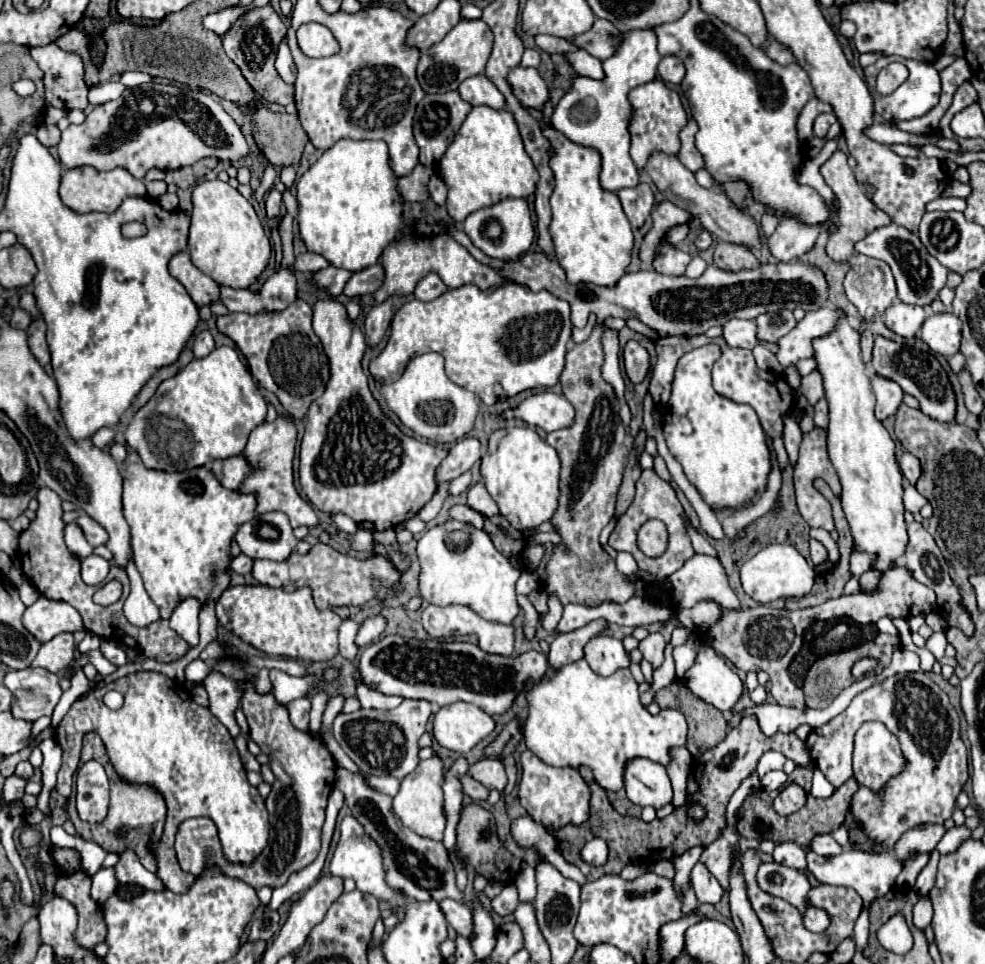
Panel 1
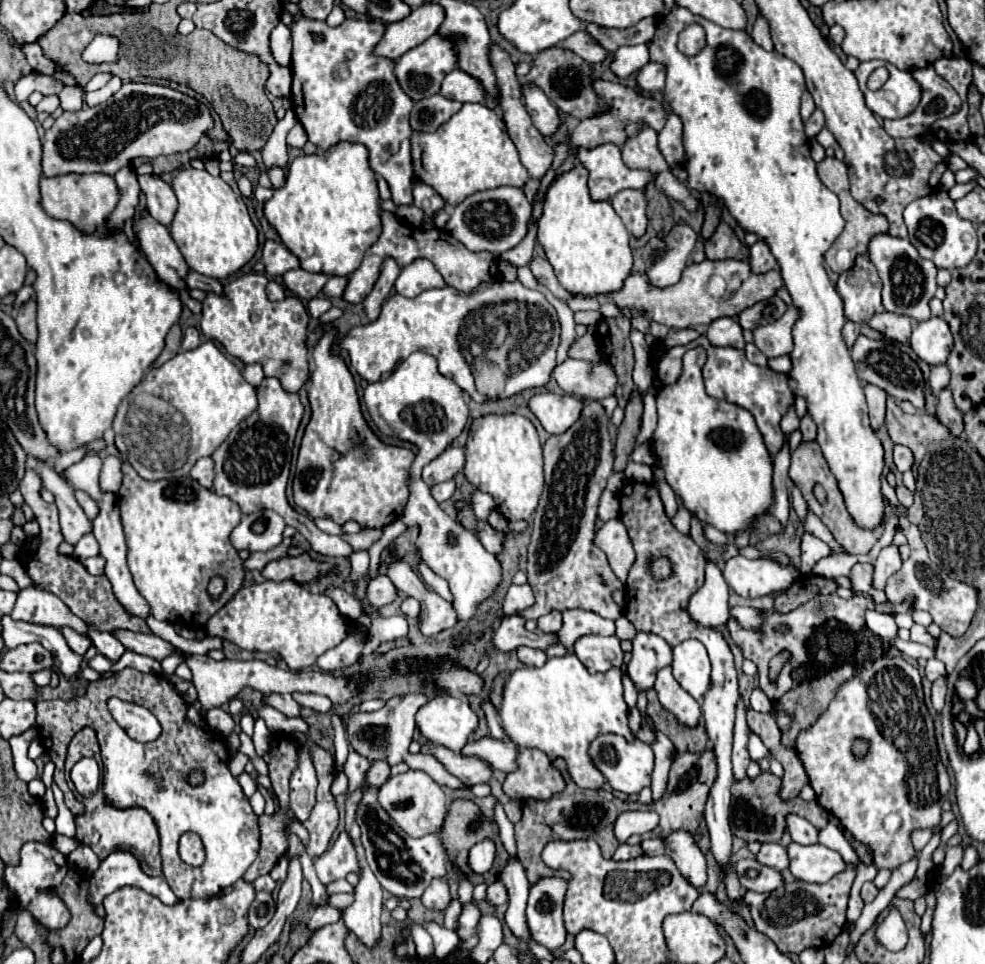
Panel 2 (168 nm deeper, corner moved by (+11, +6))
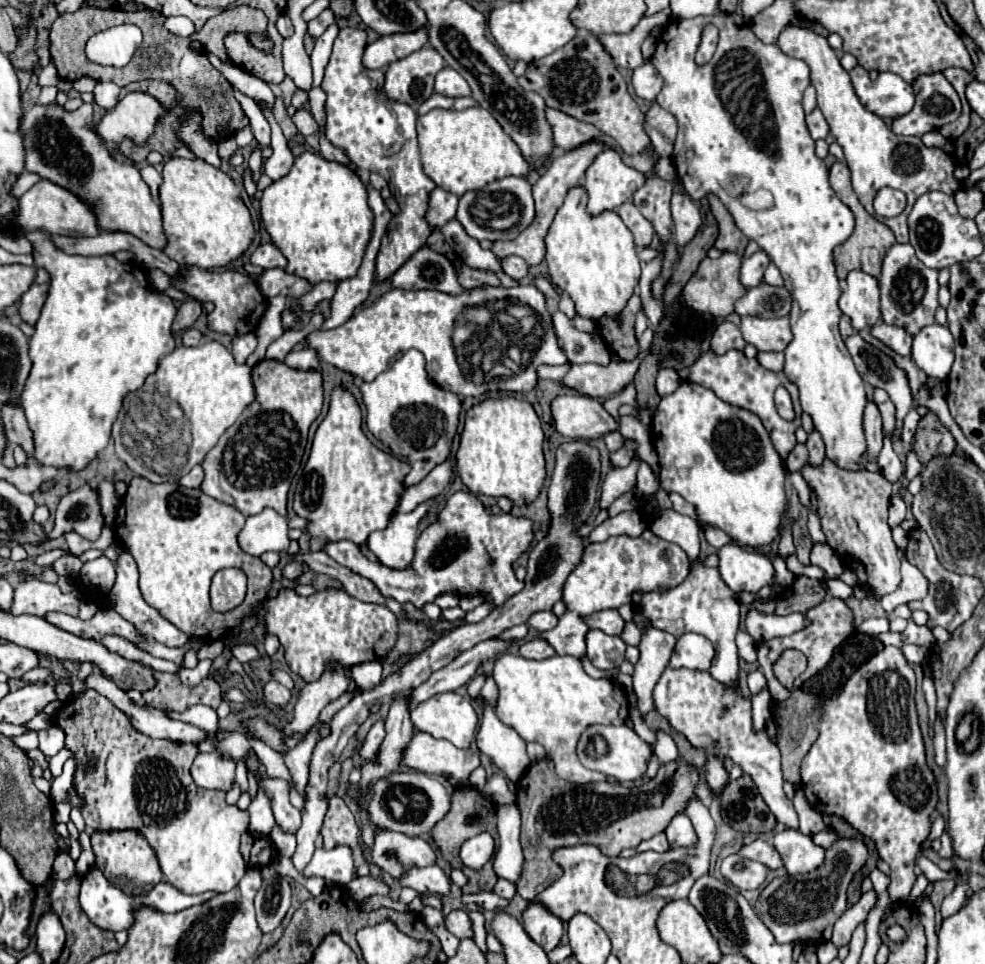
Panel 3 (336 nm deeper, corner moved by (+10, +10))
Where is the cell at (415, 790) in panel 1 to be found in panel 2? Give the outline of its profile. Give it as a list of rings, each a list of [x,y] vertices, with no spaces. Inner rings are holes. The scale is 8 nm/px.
[[[409,770],[405,774],[391,776],[389,782],[385,782],[385,786],[379,788],[377,800],[383,806],[383,810],[399,824],[399,828],[403,828],[413,838],[437,832],[447,814],[445,792],[433,778],[429,778],[429,774],[419,770]]]

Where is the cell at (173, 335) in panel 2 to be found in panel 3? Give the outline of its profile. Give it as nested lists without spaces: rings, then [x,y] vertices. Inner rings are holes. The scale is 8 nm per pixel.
[[[188,300],[188,302],[184,302],[184,304],[178,308],[178,314],[176,314],[176,318],[174,318],[172,334],[178,334],[178,332],[182,332],[182,330],[188,330],[188,328],[196,322],[196,318],[200,316],[200,312],[202,312],[202,306],[200,306],[198,300]]]

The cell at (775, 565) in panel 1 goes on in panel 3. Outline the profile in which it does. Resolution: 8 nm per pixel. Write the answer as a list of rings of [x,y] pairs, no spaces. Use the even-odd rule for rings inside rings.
[[[722,546],[718,550],[718,570],[730,590],[758,592],[762,586],[774,582],[774,566],[762,554],[744,552],[740,546]]]

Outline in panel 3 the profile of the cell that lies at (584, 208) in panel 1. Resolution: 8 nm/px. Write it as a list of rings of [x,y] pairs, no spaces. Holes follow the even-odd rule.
[[[574,186],[558,208],[546,234],[546,262],[550,280],[568,292],[580,316],[598,320],[600,316],[618,316],[632,296],[640,278],[640,260],[634,252],[634,240],[628,226],[616,212],[604,210],[598,216],[586,212],[586,190]]]

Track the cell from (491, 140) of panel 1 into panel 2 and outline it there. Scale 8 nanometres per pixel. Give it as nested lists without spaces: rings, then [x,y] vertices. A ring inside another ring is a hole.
[[[463,104],[463,108],[435,132],[413,131],[411,146],[414,176],[435,188],[449,206],[463,202],[479,190],[497,186],[521,188],[529,180],[529,172],[521,164],[503,120],[485,104]]]

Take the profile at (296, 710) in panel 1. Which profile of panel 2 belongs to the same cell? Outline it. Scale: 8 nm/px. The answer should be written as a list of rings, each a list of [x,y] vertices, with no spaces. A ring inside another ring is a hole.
[[[267,694],[267,704],[273,706],[275,710],[279,710],[281,714],[289,716],[289,718],[299,716],[299,706],[291,698],[291,694]]]

